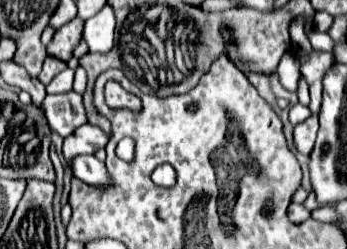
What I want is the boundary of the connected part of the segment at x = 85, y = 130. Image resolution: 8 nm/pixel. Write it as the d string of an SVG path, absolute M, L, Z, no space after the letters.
M82 125L78 127L70 137L64 139L64 159L68 163L68 167L72 167L74 157L78 155L94 155L98 149L106 147L108 137L104 135L102 129L94 127L94 125Z

